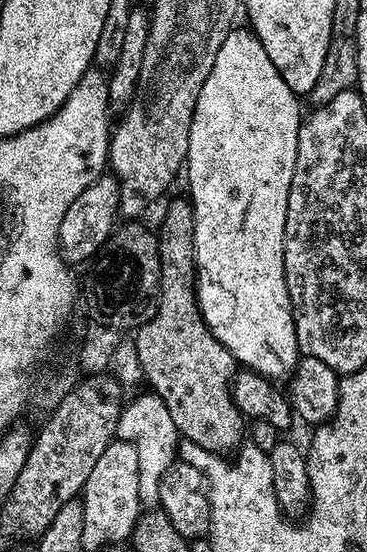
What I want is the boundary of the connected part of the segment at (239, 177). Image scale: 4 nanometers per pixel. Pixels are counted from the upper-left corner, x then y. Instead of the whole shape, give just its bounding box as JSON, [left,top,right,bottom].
[186,26,302,381]

